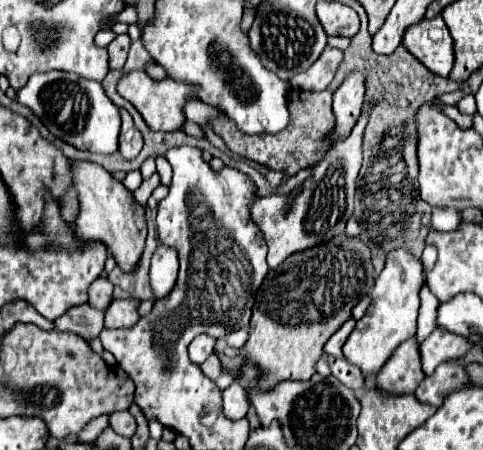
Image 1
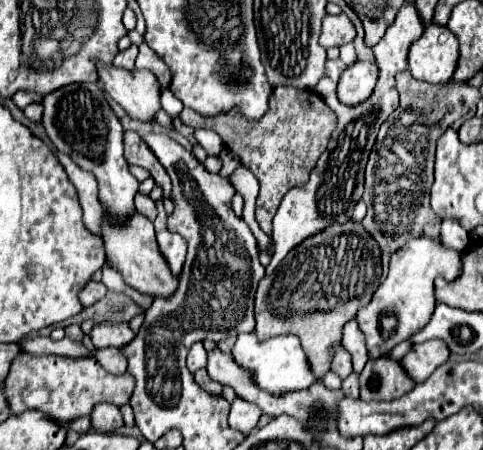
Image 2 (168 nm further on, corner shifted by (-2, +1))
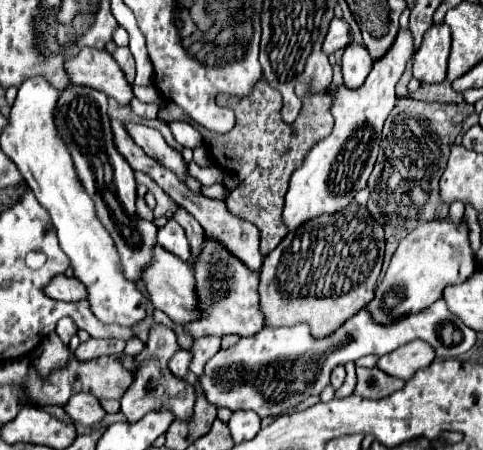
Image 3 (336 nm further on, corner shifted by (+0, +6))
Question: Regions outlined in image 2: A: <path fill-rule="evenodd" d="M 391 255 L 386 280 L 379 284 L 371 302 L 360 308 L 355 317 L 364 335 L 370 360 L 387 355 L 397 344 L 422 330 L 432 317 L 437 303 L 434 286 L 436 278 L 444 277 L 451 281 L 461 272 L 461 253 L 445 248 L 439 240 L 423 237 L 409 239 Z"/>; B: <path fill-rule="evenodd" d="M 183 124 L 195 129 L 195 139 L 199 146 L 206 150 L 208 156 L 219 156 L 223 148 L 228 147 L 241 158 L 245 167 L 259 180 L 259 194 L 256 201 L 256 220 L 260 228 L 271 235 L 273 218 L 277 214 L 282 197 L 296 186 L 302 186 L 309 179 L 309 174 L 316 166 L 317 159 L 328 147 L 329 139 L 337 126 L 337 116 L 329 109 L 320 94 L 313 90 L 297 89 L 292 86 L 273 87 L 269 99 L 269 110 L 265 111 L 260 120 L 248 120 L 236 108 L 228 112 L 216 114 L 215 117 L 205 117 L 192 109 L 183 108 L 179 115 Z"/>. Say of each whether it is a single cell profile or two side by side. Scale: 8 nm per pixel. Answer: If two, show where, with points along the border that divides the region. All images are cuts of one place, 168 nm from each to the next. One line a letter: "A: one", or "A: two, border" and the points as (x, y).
A: one
B: two, border (195, 129), (212, 129), (225, 145)

